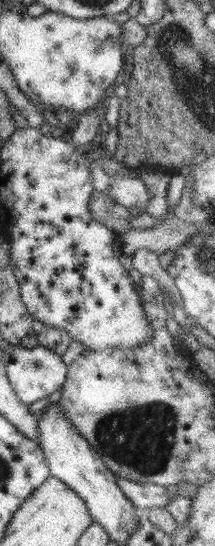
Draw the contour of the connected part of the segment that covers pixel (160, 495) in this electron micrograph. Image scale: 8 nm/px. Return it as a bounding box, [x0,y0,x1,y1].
[115,476,171,510]

